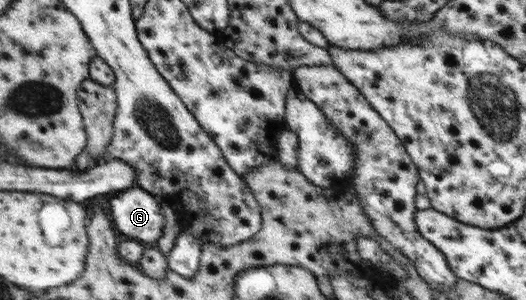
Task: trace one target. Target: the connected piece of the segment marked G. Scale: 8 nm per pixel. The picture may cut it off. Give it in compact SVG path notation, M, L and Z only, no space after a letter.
M136 185L118 191L110 199L110 213L113 213L115 226L124 238L144 245L157 243L162 238L164 217L154 196Z

